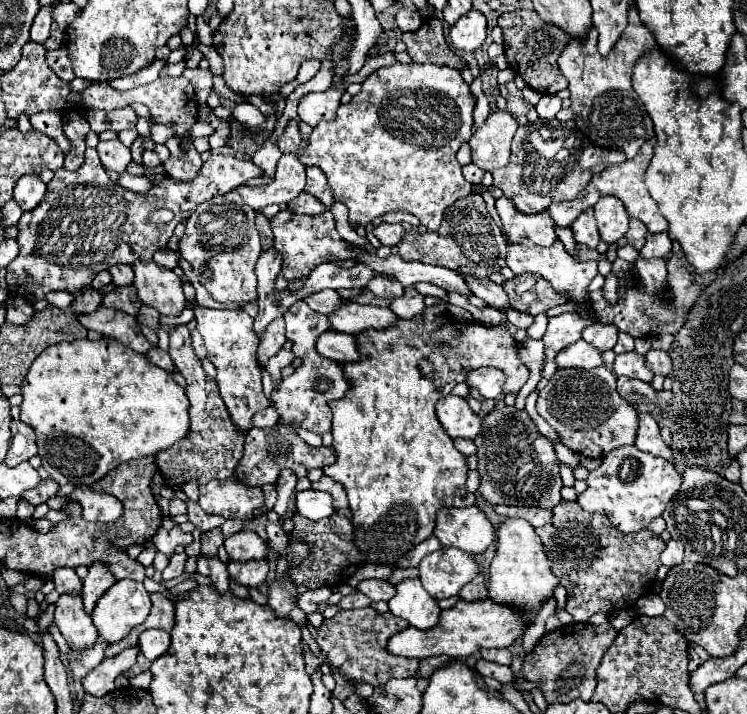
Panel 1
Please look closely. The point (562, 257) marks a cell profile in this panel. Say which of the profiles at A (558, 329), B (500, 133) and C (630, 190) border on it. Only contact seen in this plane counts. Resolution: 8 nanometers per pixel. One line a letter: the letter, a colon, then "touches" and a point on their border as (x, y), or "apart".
A: touches (584, 316)
B: apart
C: apart

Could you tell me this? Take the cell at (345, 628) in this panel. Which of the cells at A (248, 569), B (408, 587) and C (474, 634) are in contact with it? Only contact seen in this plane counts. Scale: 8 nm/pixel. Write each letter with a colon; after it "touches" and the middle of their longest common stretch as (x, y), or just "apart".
A: apart
B: touches (399, 617)
C: touches (399, 654)

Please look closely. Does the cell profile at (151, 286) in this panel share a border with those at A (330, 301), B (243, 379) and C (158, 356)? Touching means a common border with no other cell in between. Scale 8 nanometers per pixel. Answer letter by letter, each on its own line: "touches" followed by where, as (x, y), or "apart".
A: apart
B: touches (184, 292)
C: apart

